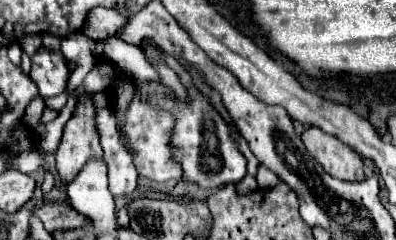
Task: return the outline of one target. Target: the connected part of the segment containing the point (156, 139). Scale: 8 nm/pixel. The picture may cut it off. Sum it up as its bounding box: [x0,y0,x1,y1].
[126,87,182,181]

